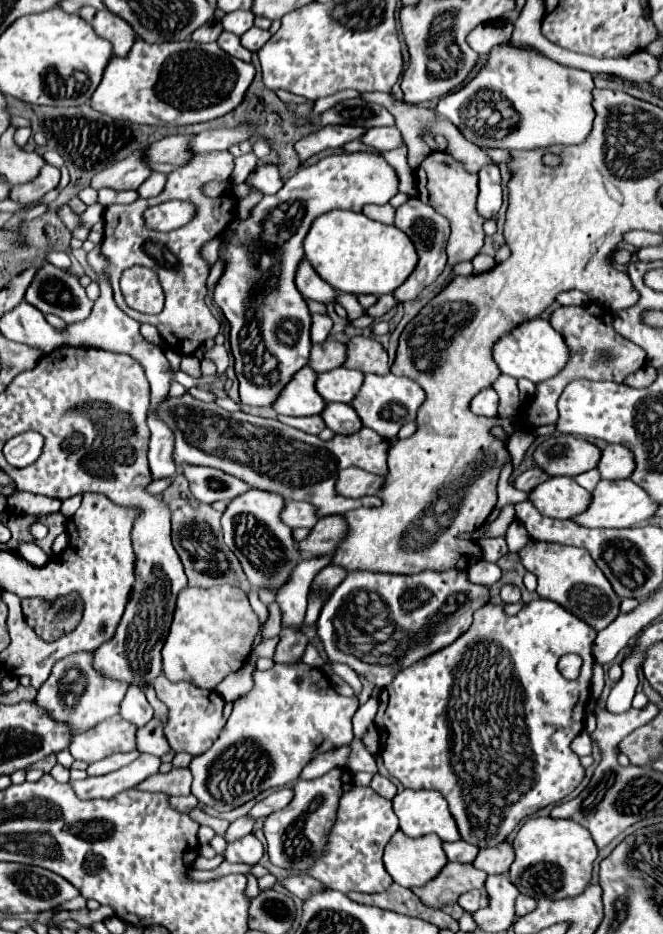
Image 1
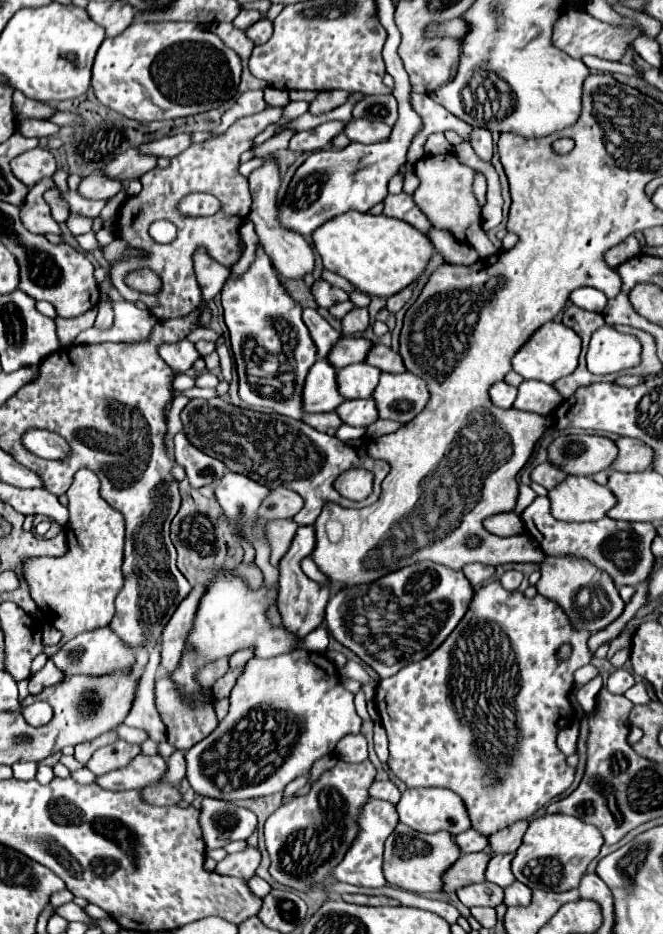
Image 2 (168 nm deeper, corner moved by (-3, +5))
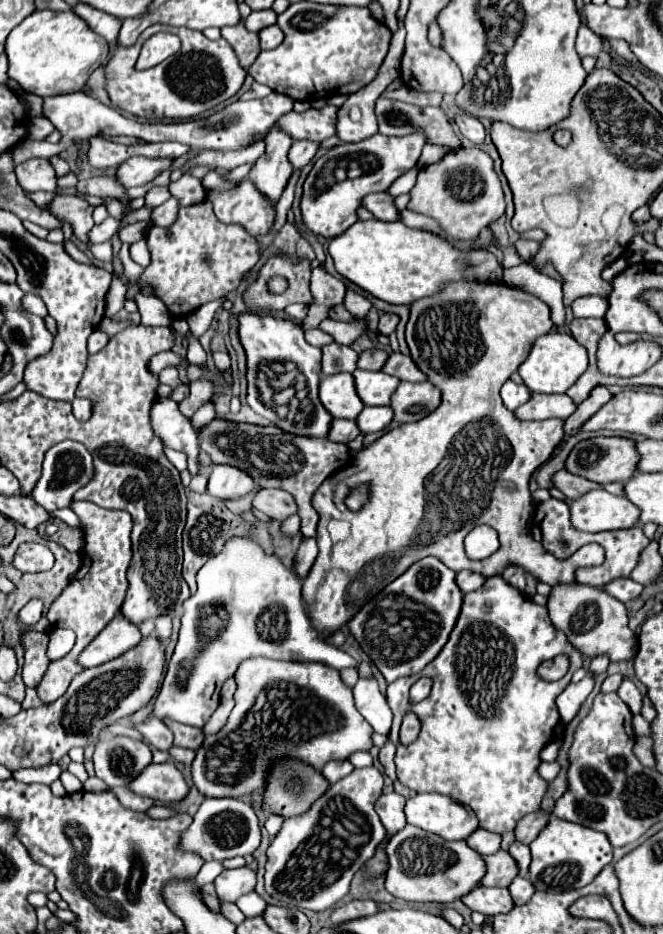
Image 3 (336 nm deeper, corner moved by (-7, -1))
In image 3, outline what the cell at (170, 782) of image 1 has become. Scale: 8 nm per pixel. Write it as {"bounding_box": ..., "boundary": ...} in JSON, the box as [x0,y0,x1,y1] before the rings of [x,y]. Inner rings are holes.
{"bounding_box":[168,747,196,765],"boundary":[[[172,747],[168,753],[172,755],[172,759],[176,763],[184,763],[184,765],[190,765],[194,761],[194,755],[196,755],[194,749],[182,749],[182,747]]]}

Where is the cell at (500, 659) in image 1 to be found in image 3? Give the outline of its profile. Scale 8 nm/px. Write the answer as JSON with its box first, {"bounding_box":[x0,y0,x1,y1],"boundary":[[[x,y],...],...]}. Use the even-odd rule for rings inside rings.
{"bounding_box":[386,575,582,833],"boundary":[[[500,575],[488,577],[478,591],[464,595],[456,627],[440,655],[418,675],[402,677],[386,689],[386,699],[394,713],[388,737],[396,745],[394,763],[398,769],[398,781],[418,793],[444,793],[470,807],[478,815],[482,829],[494,833],[514,831],[518,819],[540,809],[540,801],[548,789],[548,783],[536,773],[536,767],[540,765],[538,753],[550,743],[552,731],[560,721],[554,701],[570,683],[572,673],[582,667],[582,659],[582,653],[576,651],[566,635],[552,625],[546,607],[536,605],[528,595],[510,587]],[[556,655],[566,655],[570,659],[570,669],[560,681],[546,683],[536,675],[536,667]],[[426,675],[434,681],[430,695],[420,703],[410,703],[410,687],[418,677]],[[408,711],[414,711],[420,717],[422,729],[418,739],[404,747],[398,739],[398,729],[402,715]]]}

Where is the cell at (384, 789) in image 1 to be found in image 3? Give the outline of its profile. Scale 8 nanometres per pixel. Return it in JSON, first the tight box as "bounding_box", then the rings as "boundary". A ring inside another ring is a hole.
{"bounding_box":[376,793,406,837],"boundary":[[[398,793],[382,795],[376,803],[376,813],[380,815],[382,825],[386,827],[386,837],[394,837],[402,827],[406,827],[406,815],[404,815],[404,803],[406,799]]]}

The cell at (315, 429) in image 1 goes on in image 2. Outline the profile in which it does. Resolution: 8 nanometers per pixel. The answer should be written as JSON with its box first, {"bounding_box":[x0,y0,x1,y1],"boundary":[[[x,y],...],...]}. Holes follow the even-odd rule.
{"bounding_box":[302,411,342,435],"boundary":[[[330,411],[330,413],[318,413],[318,415],[308,415],[308,413],[306,413],[306,415],[302,417],[302,421],[308,423],[310,427],[318,429],[318,431],[328,433],[328,435],[334,435],[336,429],[342,425],[342,421],[338,419],[338,415],[336,415],[334,411]]]}

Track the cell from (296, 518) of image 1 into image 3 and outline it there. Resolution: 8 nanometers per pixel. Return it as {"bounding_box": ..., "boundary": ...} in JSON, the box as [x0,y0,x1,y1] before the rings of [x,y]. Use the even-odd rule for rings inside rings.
{"bounding_box":[252,489,296,521],"boundary":[[[260,489],[252,505],[270,519],[278,519],[278,521],[284,521],[288,515],[296,513],[294,497],[282,489]]]}

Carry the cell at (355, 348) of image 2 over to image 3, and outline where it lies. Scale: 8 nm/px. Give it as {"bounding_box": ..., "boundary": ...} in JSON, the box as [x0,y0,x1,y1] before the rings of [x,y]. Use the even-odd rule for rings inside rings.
{"bounding_box":[358,349,388,371],"boundary":[[[374,349],[374,351],[364,351],[358,359],[358,367],[366,371],[380,371],[386,363],[388,353],[384,349]]]}

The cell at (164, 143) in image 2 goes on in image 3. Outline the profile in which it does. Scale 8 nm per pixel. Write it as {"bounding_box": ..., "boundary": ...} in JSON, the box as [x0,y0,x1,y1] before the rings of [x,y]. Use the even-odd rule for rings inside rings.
{"bounding_box":[116,157,172,189],"boundary":[[[132,157],[126,163],[122,163],[116,171],[116,181],[130,189],[138,185],[150,183],[158,173],[168,169],[172,165],[170,159],[146,159],[146,157]]]}

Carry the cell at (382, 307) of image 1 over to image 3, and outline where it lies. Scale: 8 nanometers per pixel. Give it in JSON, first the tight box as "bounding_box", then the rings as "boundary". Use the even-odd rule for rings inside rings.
{"bounding_box":[320,317,365,345],"boundary":[[[328,317],[328,319],[324,319],[320,323],[320,329],[326,331],[328,335],[332,335],[335,342],[343,345],[352,345],[363,333],[365,323],[365,319],[357,319],[354,322],[346,323]]]}

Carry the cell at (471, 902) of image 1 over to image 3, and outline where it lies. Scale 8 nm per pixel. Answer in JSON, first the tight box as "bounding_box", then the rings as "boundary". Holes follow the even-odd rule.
{"bounding_box":[462,887,514,917],"boundary":[[[478,887],[474,891],[470,891],[468,895],[462,897],[462,903],[468,905],[472,911],[478,911],[486,917],[494,917],[500,915],[498,911],[512,911],[514,901],[510,897],[508,889],[500,889],[500,887]],[[484,911],[492,911],[492,913],[484,913]]]}

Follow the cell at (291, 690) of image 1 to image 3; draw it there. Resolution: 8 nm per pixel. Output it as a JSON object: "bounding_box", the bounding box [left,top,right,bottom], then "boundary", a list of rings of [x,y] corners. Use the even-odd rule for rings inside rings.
{"bounding_box":[192,657,374,797],"boundary":[[[254,657],[240,663],[234,679],[238,685],[234,693],[236,705],[228,717],[228,723],[216,735],[208,735],[204,739],[192,763],[194,785],[206,797],[240,797],[244,793],[262,789],[270,761],[276,757],[298,757],[300,761],[322,769],[332,759],[348,759],[352,753],[370,751],[374,745],[374,729],[358,713],[352,689],[342,683],[338,669],[330,665],[314,661],[274,661],[266,657]],[[234,773],[236,781],[230,783]]]}

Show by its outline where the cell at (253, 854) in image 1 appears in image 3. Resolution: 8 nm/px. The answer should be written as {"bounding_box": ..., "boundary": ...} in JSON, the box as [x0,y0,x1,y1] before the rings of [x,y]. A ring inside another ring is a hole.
{"bounding_box":[214,867,256,903],"boundary":[[[240,867],[240,869],[226,869],[220,873],[214,881],[216,893],[220,903],[234,903],[240,895],[246,895],[254,891],[256,885],[256,871],[250,867]]]}

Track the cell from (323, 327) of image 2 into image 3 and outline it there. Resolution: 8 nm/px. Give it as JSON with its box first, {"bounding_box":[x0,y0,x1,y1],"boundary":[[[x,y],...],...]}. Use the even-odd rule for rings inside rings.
{"bounding_box":[322,343,358,375],"boundary":[[[330,343],[322,347],[322,375],[334,375],[334,373],[354,373],[358,363],[358,353],[352,347]]]}

